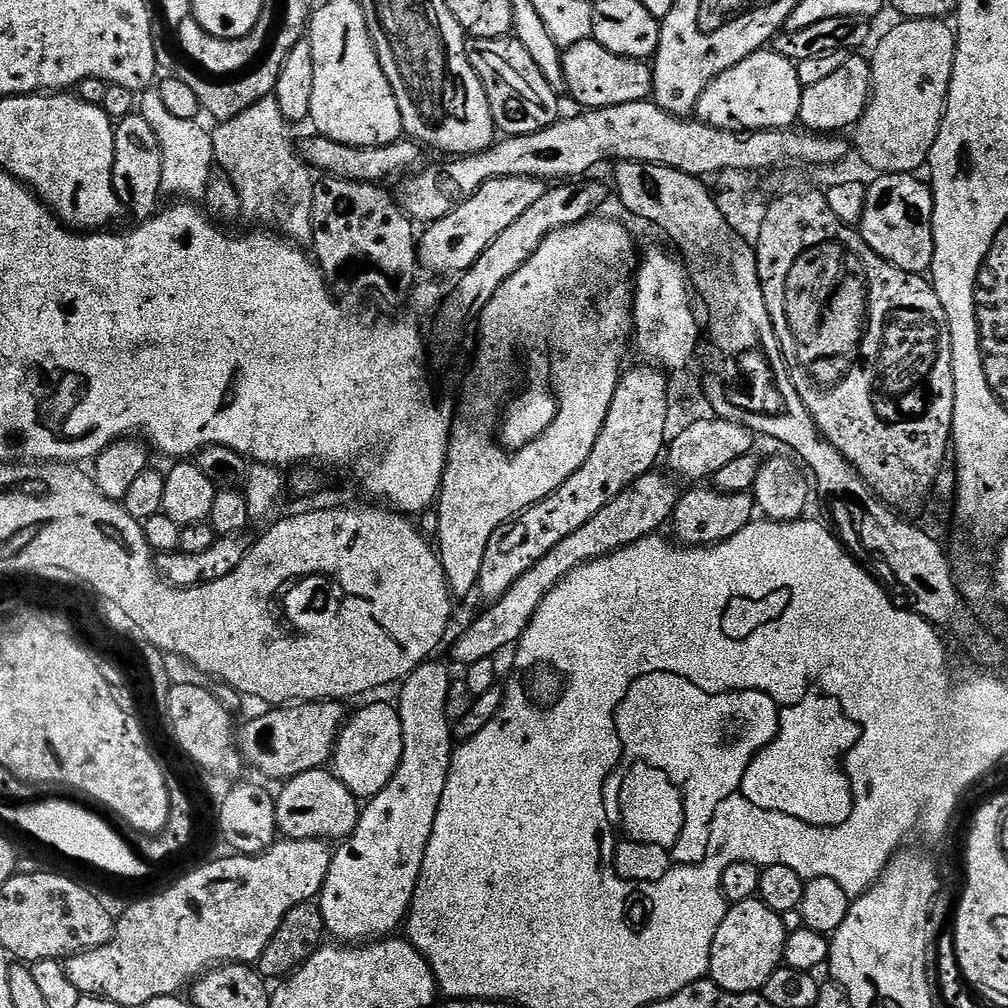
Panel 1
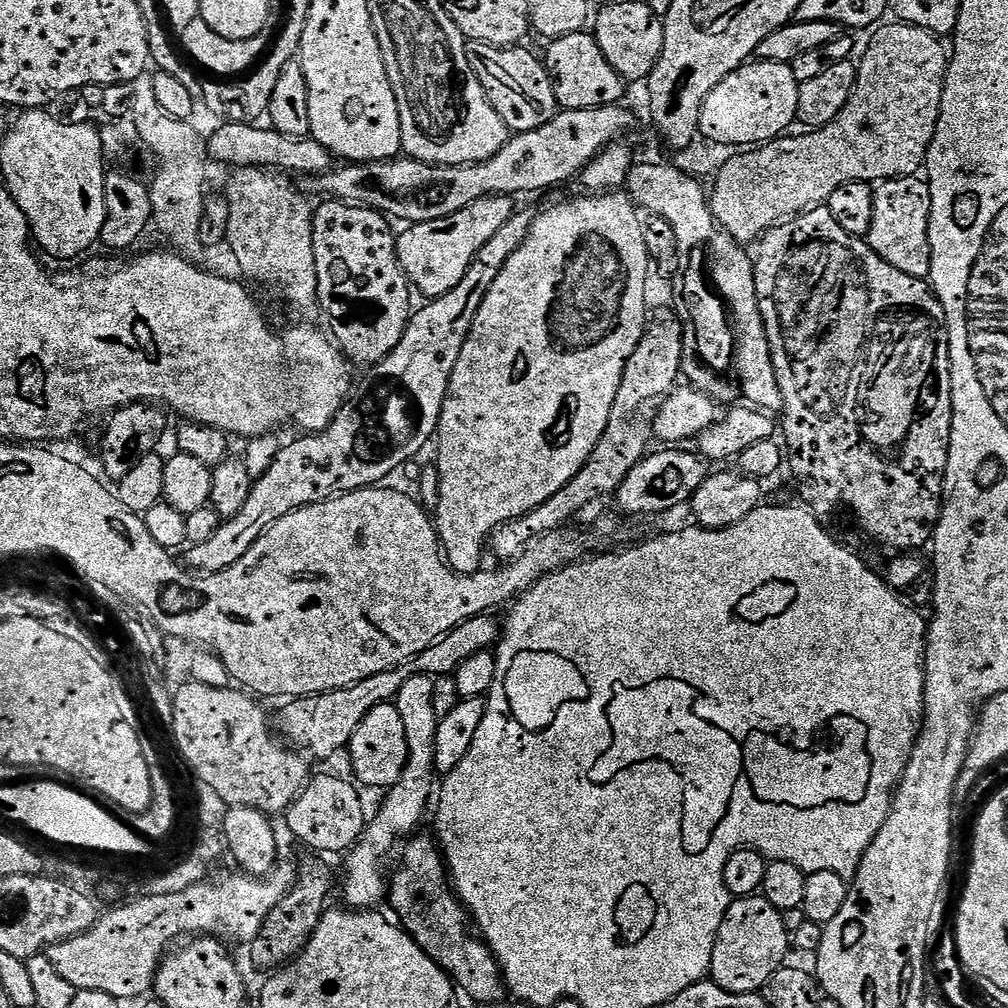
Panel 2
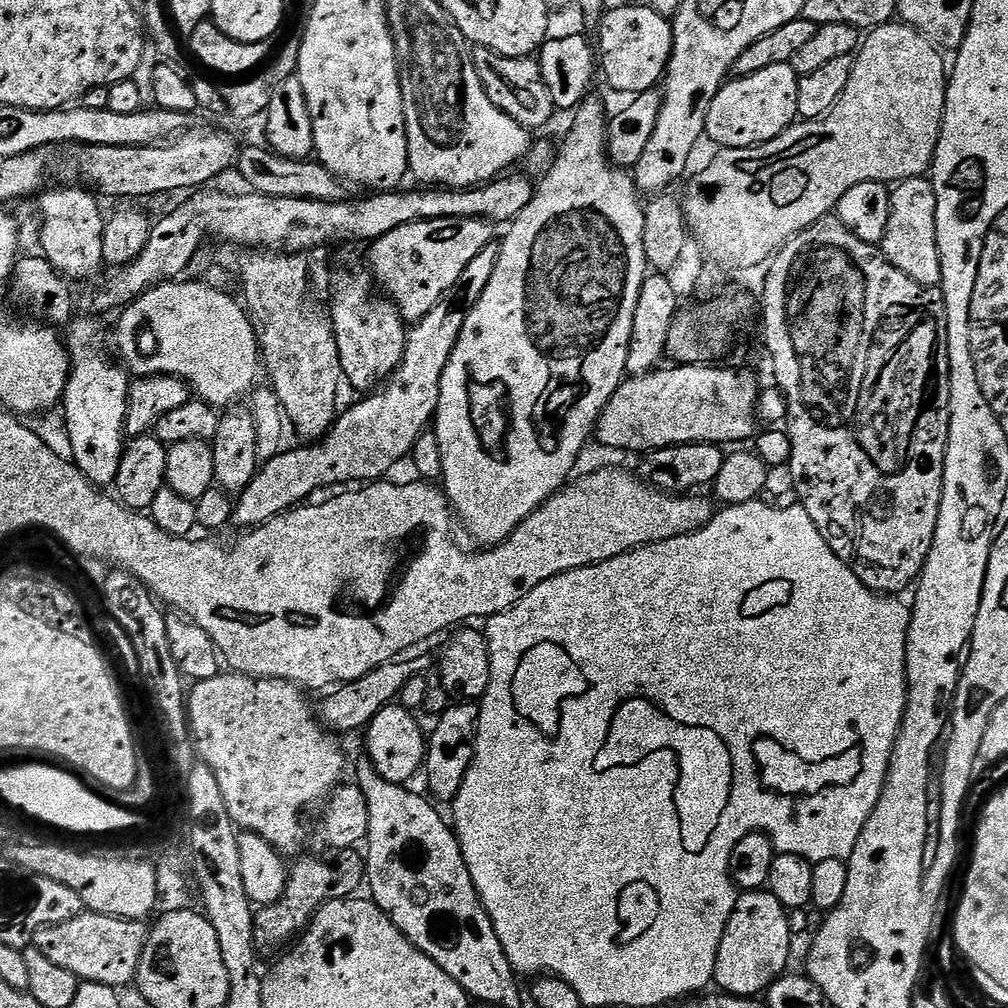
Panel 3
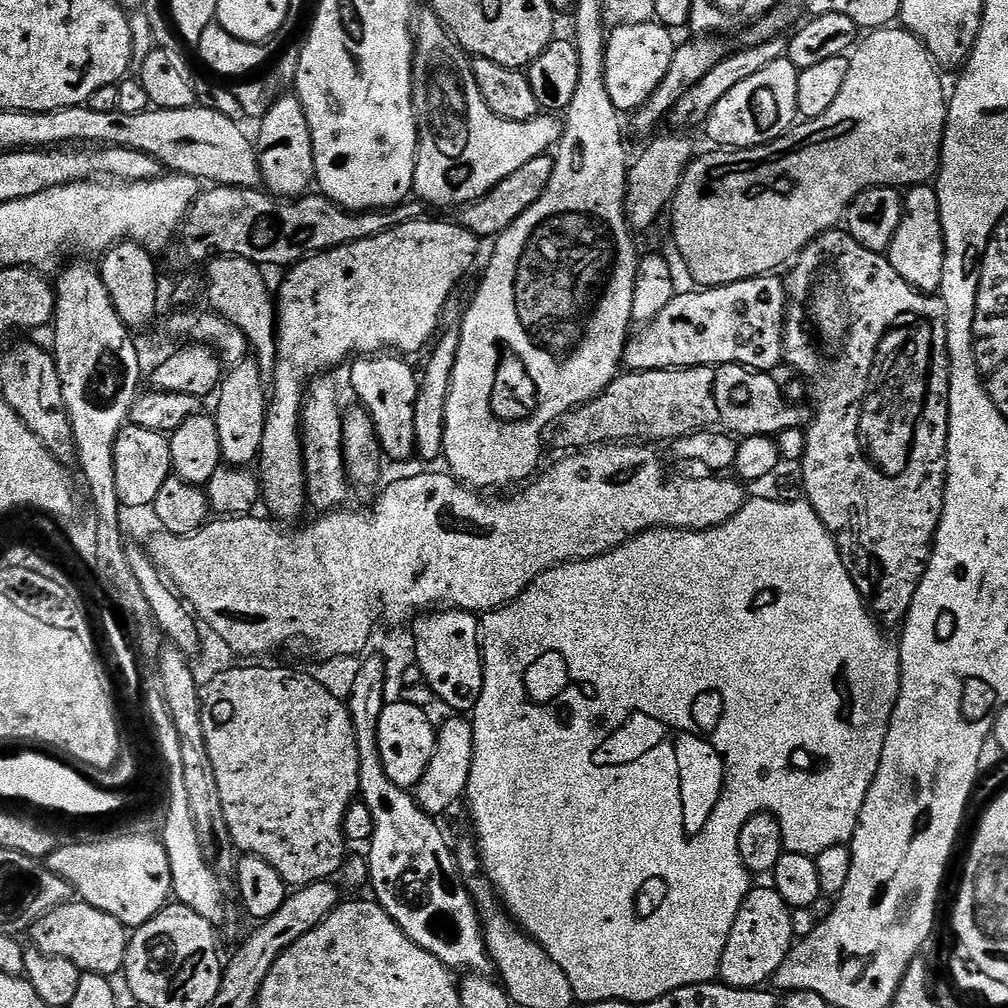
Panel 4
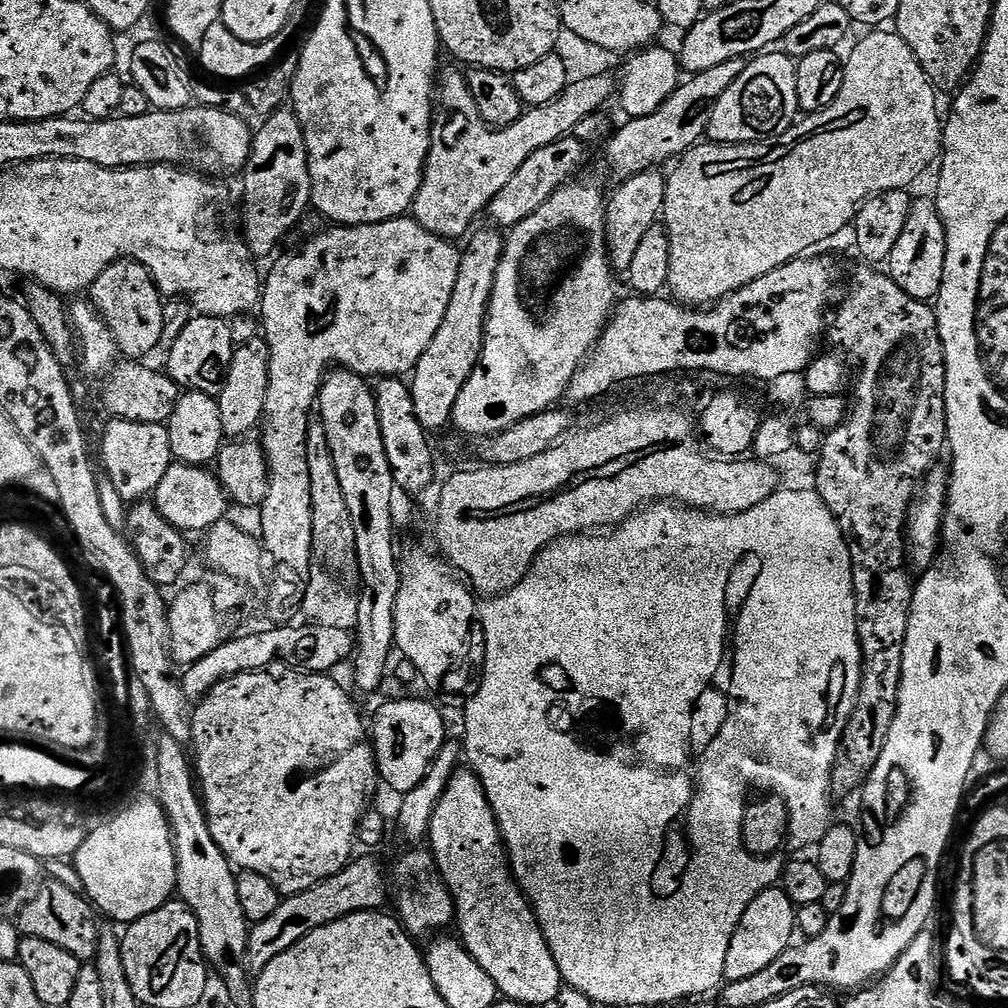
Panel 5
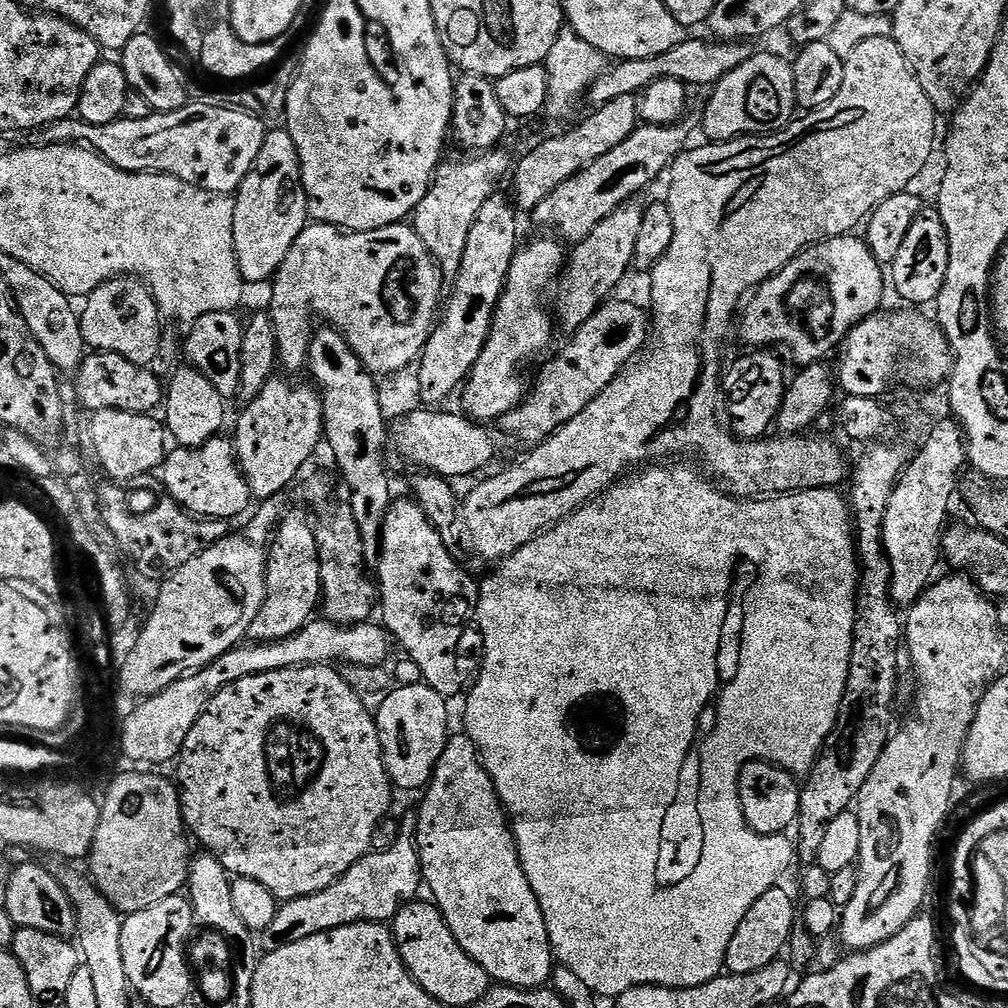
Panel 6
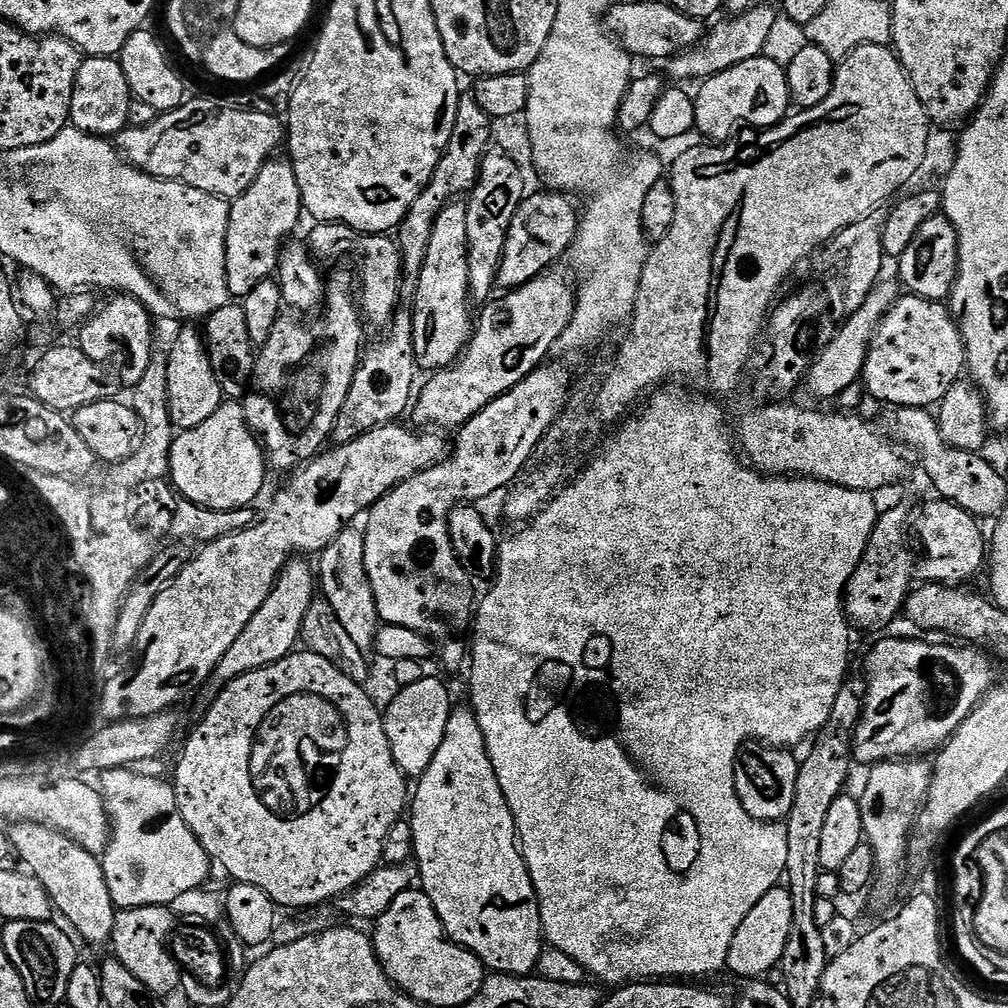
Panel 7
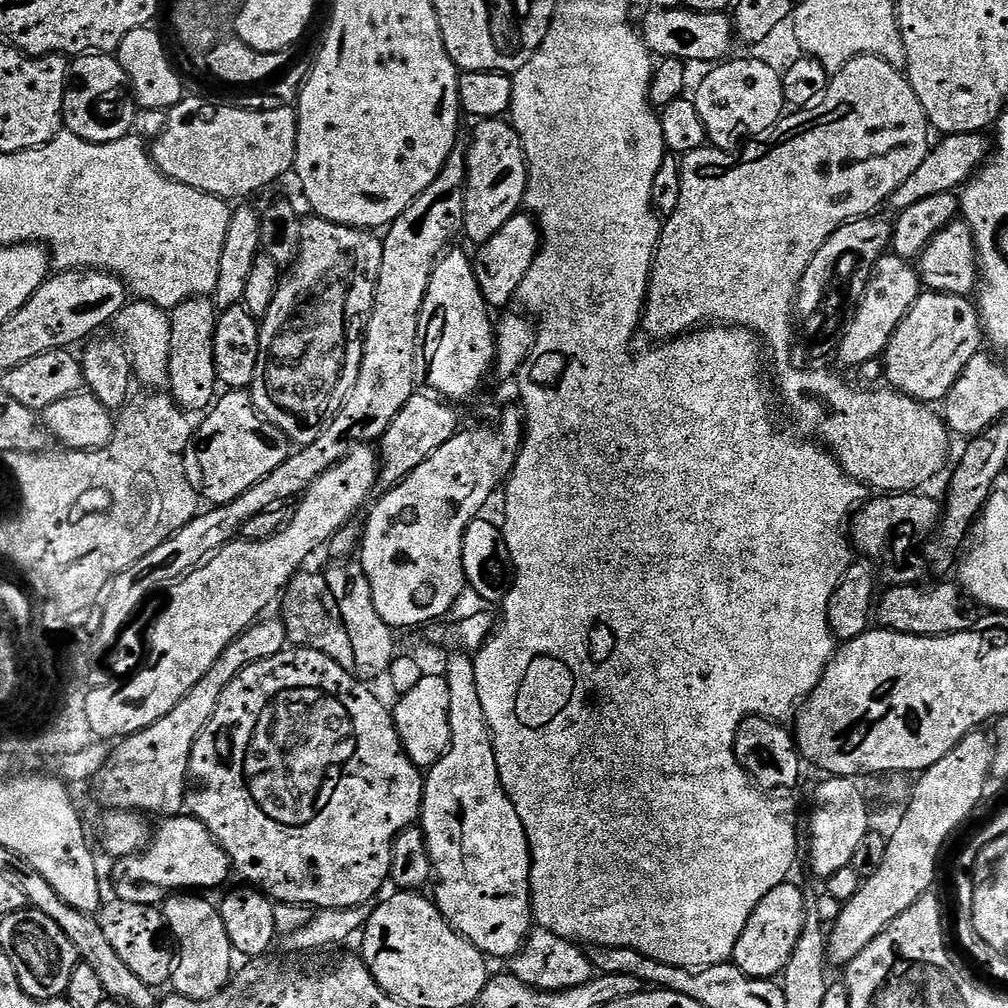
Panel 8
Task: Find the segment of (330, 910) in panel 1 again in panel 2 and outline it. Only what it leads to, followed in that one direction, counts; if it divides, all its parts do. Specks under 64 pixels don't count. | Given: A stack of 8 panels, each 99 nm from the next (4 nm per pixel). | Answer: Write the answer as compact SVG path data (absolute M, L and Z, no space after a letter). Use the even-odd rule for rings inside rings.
M412 676L410 679L408 679L406 682L402 682L402 690L398 690L398 694L395 698L395 706L398 710L398 714L402 714L402 726L406 726L406 744L408 746L408 762L406 766L404 767L404 773L402 774L402 778L397 782L393 788L387 789L386 795L388 796L384 800L384 805L381 806L380 809L376 812L376 817L369 819L367 821L366 827L364 829L364 834L361 836L360 841L356 843L355 848L351 849L347 853L346 859L348 859L348 873L344 876L344 900L343 903L347 905L347 907L353 909L353 910L372 910L375 909L377 906L380 906L380 903L383 905L386 900L386 893L389 886L389 881L386 879L386 872L384 876L384 868L382 865L380 865L380 859L383 858L384 855L387 854L388 851L391 850L392 847L395 846L396 840L403 841L405 838L411 837L413 833L417 831L416 828L419 826L420 823L424 820L424 811L428 808L428 799L433 799L434 796L434 788L432 792L432 783L435 782L435 780L438 780L438 773L436 770L436 727L438 725L438 719L435 714L434 710L434 692L435 692L435 679L431 676Z

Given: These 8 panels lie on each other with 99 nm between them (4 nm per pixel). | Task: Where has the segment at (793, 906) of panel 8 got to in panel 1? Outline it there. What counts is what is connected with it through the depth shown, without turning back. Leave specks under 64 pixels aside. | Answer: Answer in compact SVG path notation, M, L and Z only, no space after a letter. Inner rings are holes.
M759 898L731 905L722 918L722 926L718 926L718 934L714 934L714 946L710 950L710 966L708 967L712 983L724 992L759 993L764 987L766 978L781 967L784 959L784 944L788 941L788 931L782 926L782 915L770 910Z

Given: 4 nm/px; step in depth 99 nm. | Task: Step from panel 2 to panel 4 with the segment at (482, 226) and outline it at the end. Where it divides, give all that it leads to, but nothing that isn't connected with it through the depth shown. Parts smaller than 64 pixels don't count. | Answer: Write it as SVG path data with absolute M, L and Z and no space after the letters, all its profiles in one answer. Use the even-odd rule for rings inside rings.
M407 220L397 228L386 230L374 238L362 238L362 242L350 242L346 245L339 245L328 251L318 252L315 255L305 256L297 264L292 265L283 274L284 281L280 284L280 293L277 291L274 296L276 306L276 359L272 376L270 372L270 399L268 401L268 413L266 414L266 430L262 430L262 450L258 461L258 479L262 489L263 507L268 507L273 512L271 515L277 521L296 520L300 511L306 508L306 493L304 491L304 446L300 442L300 408L304 405L304 394L310 381L324 373L328 368L336 368L344 359L355 358L361 354L380 354L387 350L392 354L409 354L408 352L420 352L429 347L430 341L437 335L436 327L442 324L444 307L446 302L453 299L456 283L467 274L480 252L481 241L470 230L466 230L458 222L452 224L448 220Z

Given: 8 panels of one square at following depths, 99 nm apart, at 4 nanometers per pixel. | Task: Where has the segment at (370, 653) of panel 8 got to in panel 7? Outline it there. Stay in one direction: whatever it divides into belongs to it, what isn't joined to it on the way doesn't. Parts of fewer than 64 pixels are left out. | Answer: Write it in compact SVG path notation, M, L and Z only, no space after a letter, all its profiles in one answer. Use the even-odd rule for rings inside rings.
M356 526L347 527L319 553L318 560L318 584L322 589L323 599L328 600L333 607L334 614L342 622L343 629L350 634L354 645L365 654L371 653L382 621L374 602L370 578L366 574L366 542L363 531L359 527L356 529Z

